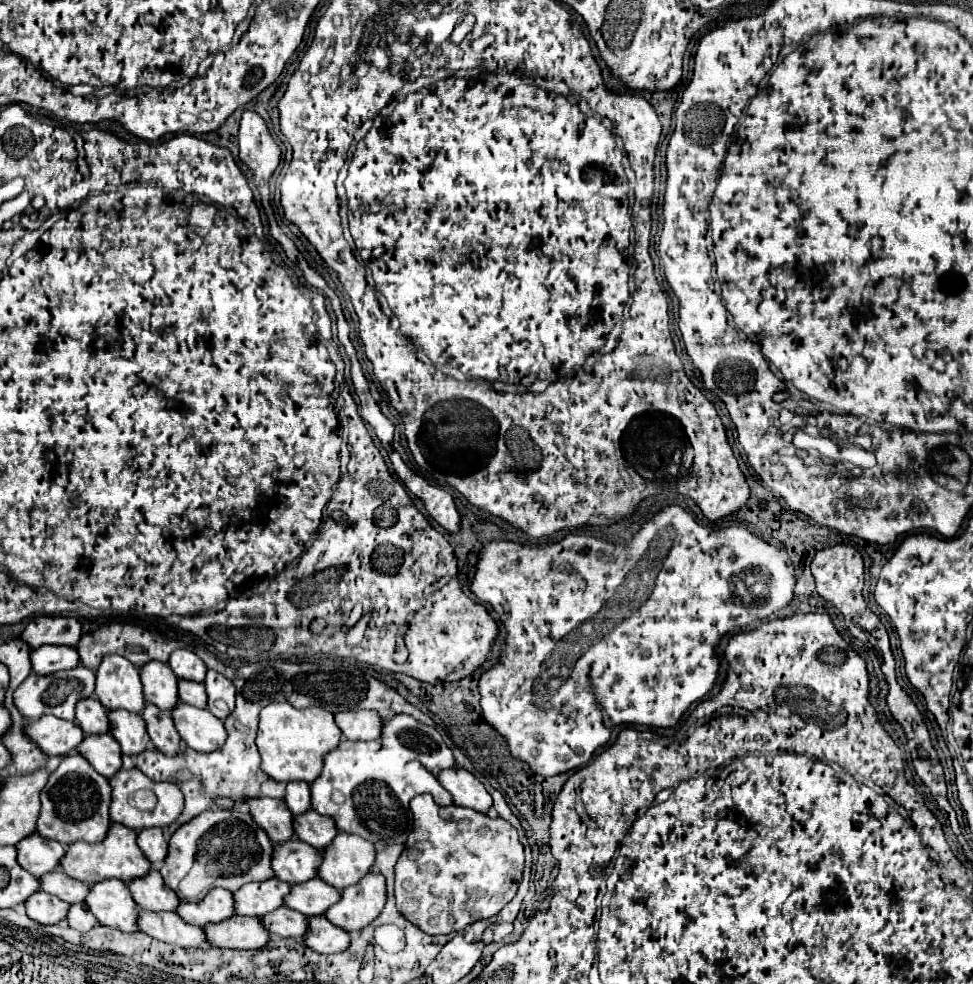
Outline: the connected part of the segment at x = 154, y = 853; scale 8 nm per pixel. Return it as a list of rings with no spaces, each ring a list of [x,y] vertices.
[[[146,828],[138,834],[138,846],[142,848],[144,856],[152,862],[152,866],[158,870],[168,854],[168,840],[164,838],[162,828]]]

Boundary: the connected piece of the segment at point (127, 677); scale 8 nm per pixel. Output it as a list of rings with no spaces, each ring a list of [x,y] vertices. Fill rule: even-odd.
[[[122,656],[102,658],[102,666],[96,670],[94,694],[108,710],[128,710],[142,714],[146,706],[140,672]]]

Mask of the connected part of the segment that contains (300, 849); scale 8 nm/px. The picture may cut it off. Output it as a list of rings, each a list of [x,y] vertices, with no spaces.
[[[298,838],[274,846],[274,862],[272,862],[274,874],[284,882],[300,884],[310,878],[316,878],[320,864],[322,854]]]

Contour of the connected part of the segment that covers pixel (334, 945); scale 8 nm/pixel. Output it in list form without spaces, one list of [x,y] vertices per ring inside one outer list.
[[[326,916],[310,918],[310,930],[306,934],[306,946],[320,954],[338,954],[348,950],[350,934],[340,926],[326,920]]]

